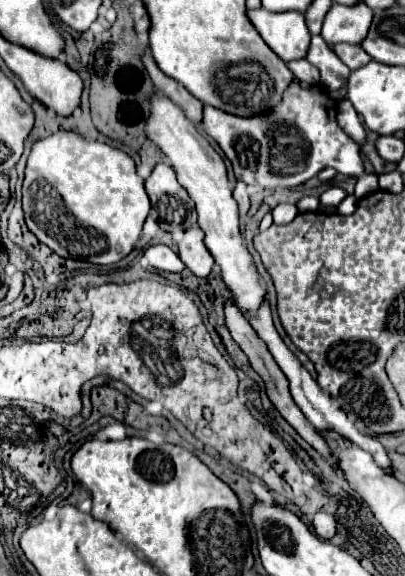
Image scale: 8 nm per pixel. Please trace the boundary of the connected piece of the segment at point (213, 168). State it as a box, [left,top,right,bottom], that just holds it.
[146,92,266,314]

